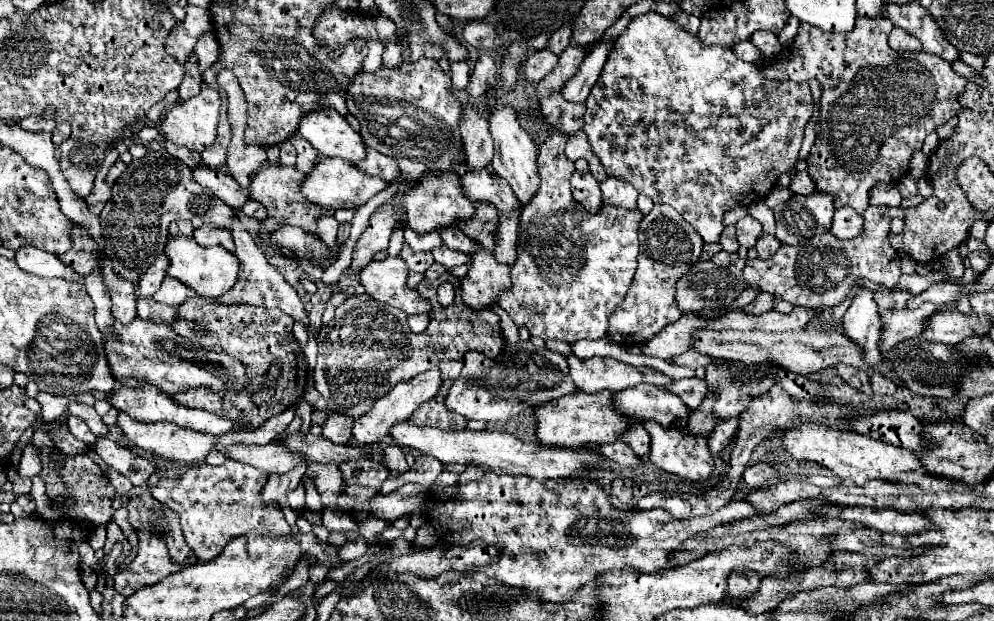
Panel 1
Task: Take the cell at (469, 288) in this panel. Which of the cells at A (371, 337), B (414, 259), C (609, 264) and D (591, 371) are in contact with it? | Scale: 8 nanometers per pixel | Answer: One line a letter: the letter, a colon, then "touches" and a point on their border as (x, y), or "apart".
A: touches (467, 305)
B: apart
C: touches (511, 285)
D: apart

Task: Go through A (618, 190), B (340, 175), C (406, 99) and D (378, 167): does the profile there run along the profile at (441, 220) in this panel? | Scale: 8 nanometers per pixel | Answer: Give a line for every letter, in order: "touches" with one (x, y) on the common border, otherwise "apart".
A: apart
B: apart
C: touches (436, 171)
D: apart

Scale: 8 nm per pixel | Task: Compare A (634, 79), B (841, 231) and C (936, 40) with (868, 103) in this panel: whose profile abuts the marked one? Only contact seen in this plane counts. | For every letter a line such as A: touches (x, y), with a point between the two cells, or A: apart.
A: touches (765, 75)
B: touches (852, 207)
C: touches (938, 55)

